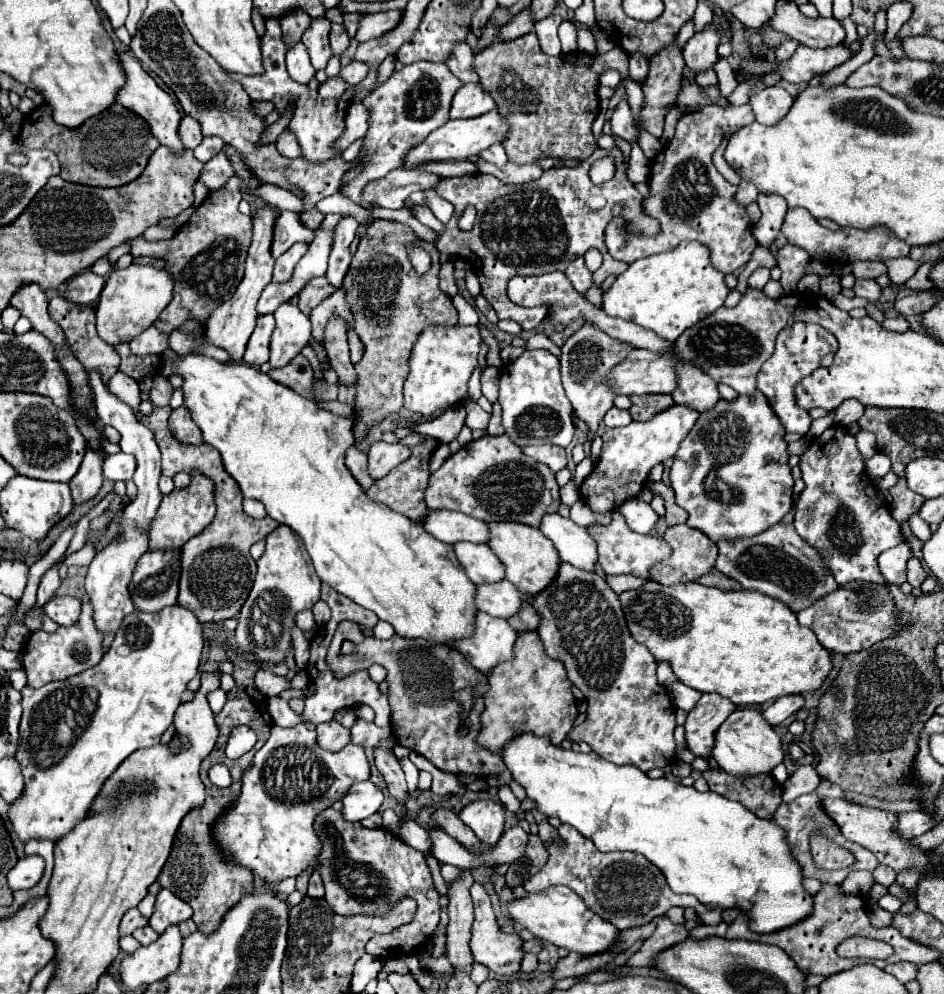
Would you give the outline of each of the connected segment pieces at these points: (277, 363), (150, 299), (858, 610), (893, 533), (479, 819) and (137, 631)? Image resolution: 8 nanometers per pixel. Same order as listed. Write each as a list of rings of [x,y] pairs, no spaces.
[[[288,300],[274,312],[276,328],[270,340],[270,366],[280,368],[288,364],[310,340],[310,320],[300,308]]]
[[[130,264],[128,268],[114,268],[106,284],[100,292],[100,300],[96,306],[96,330],[98,336],[106,344],[120,344],[128,342],[146,328],[154,324],[158,314],[166,308],[172,298],[172,278],[164,270],[156,270],[154,266],[140,266]]]
[[[882,586],[862,588],[862,590],[834,590],[832,594],[816,600],[812,606],[796,612],[800,626],[812,628],[818,642],[830,650],[840,654],[860,652],[870,648],[872,644],[888,638],[894,630],[894,604],[888,592]]]
[[[832,424],[804,450],[800,470],[806,488],[794,502],[794,528],[798,536],[822,554],[824,566],[838,584],[850,580],[882,582],[876,558],[880,552],[902,544],[904,538],[886,502],[874,496],[874,488],[870,494],[870,480],[864,472],[854,436],[848,434],[846,428]]]
[[[474,800],[466,804],[458,816],[484,844],[494,846],[504,832],[504,806],[498,802]]]
[[[168,606],[152,614],[134,610],[96,666],[42,688],[22,688],[24,714],[16,760],[22,768],[24,792],[8,810],[22,844],[32,838],[60,840],[88,816],[92,800],[124,758],[136,748],[160,742],[188,682],[200,674],[202,646],[202,624],[184,606]]]

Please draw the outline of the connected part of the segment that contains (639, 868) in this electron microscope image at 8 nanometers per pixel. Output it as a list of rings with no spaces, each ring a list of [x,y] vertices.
[[[562,824],[558,828],[558,834],[566,842],[566,846],[560,848],[554,844],[546,844],[550,858],[538,874],[534,874],[528,882],[524,882],[526,892],[540,892],[548,888],[550,884],[564,884],[572,888],[594,914],[618,926],[618,930],[646,924],[666,914],[672,906],[684,906],[684,908],[692,906],[706,924],[720,922],[722,918],[720,908],[708,908],[706,904],[700,904],[692,896],[674,896],[670,888],[666,886],[664,874],[644,856],[636,852],[600,852],[592,844],[592,840],[588,840],[586,836],[580,836],[580,832],[576,832],[576,828],[568,824]]]

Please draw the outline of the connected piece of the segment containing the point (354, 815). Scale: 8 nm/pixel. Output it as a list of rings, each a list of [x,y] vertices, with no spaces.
[[[370,780],[356,782],[342,798],[342,816],[346,822],[362,822],[364,818],[378,812],[384,796]]]

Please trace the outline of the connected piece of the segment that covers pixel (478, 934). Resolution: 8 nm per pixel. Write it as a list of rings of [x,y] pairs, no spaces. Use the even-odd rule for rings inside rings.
[[[474,882],[472,888],[470,888],[470,894],[472,894],[472,900],[474,900],[474,916],[476,916],[474,926],[472,926],[472,938],[470,938],[470,948],[472,948],[474,960],[478,964],[484,964],[486,968],[490,968],[498,976],[512,976],[514,972],[520,970],[520,962],[522,962],[522,956],[524,956],[522,938],[518,934],[504,934],[500,930],[498,918],[492,910],[492,904],[490,904],[490,896],[484,890],[482,884]]]

